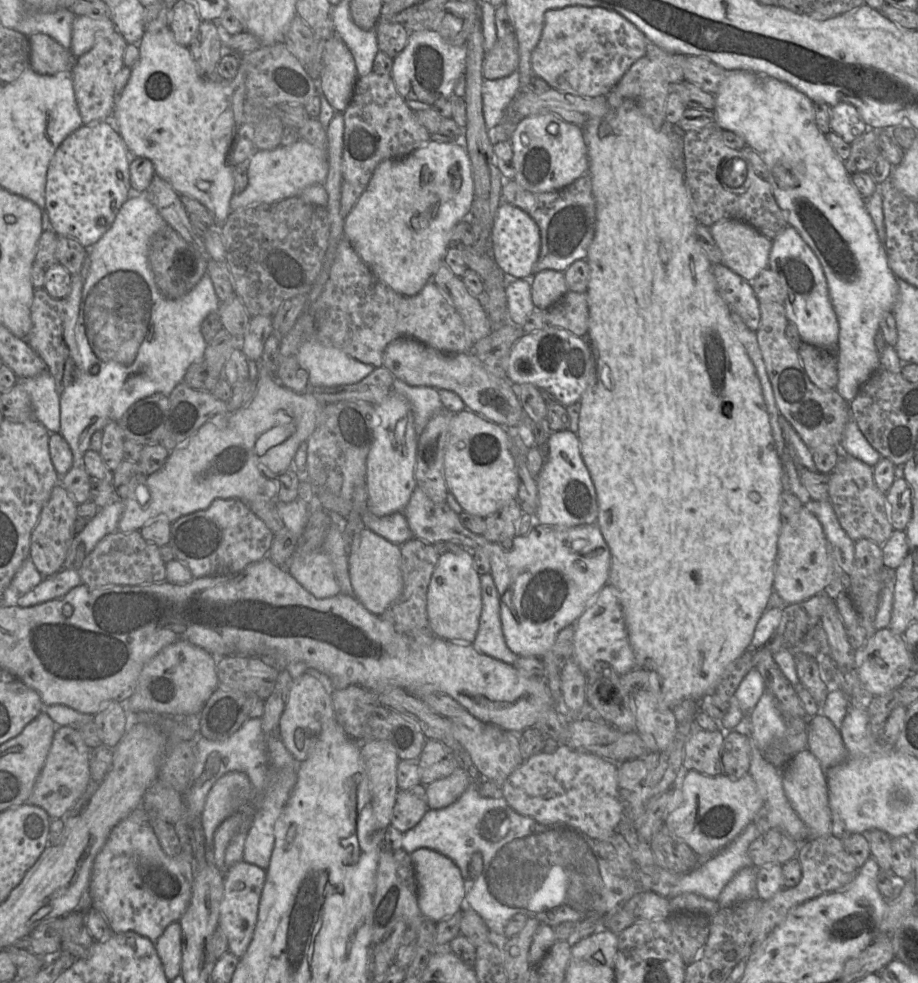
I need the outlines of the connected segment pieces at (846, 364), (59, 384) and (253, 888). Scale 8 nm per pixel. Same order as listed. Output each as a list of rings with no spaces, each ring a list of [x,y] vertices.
[[[730,70],[727,71],[724,80],[721,82],[720,87],[714,96],[715,107],[712,111],[714,112],[715,125],[723,130],[736,133],[745,140],[748,147],[761,155],[768,169],[767,181],[772,186],[773,195],[778,206],[784,212],[788,225],[798,231],[802,239],[812,249],[822,265],[828,283],[830,300],[839,323],[839,339],[836,345],[838,383],[835,389],[842,398],[847,402],[851,402],[870,376],[881,367],[880,354],[877,352],[875,345],[875,336],[880,330],[880,321],[884,314],[893,311],[899,292],[898,278],[888,265],[885,246],[879,239],[874,222],[866,209],[865,199],[853,185],[851,176],[845,168],[844,161],[838,156],[828,142],[826,136],[818,128],[815,121],[813,101],[807,95],[777,78],[749,71]]]
[[[86,256],[80,273],[71,275],[71,289],[63,299],[52,298],[41,287],[35,289],[31,304],[31,330],[26,336],[26,341],[36,354],[43,360],[50,374],[54,377],[55,385],[59,393],[74,379],[76,349],[75,327],[79,315],[82,288],[89,268],[88,256]]]
[[[242,860],[232,865],[224,874],[218,927],[227,938],[229,951],[240,959],[246,953],[253,938],[261,893],[266,881],[266,870]]]

